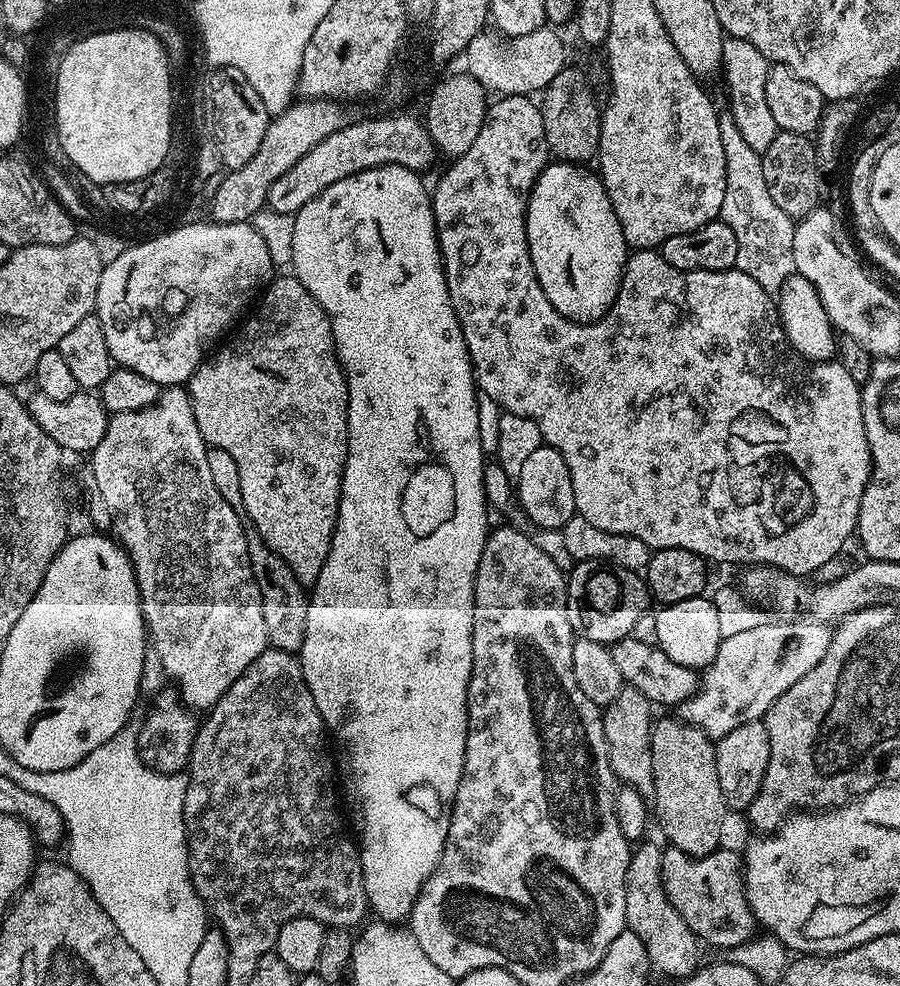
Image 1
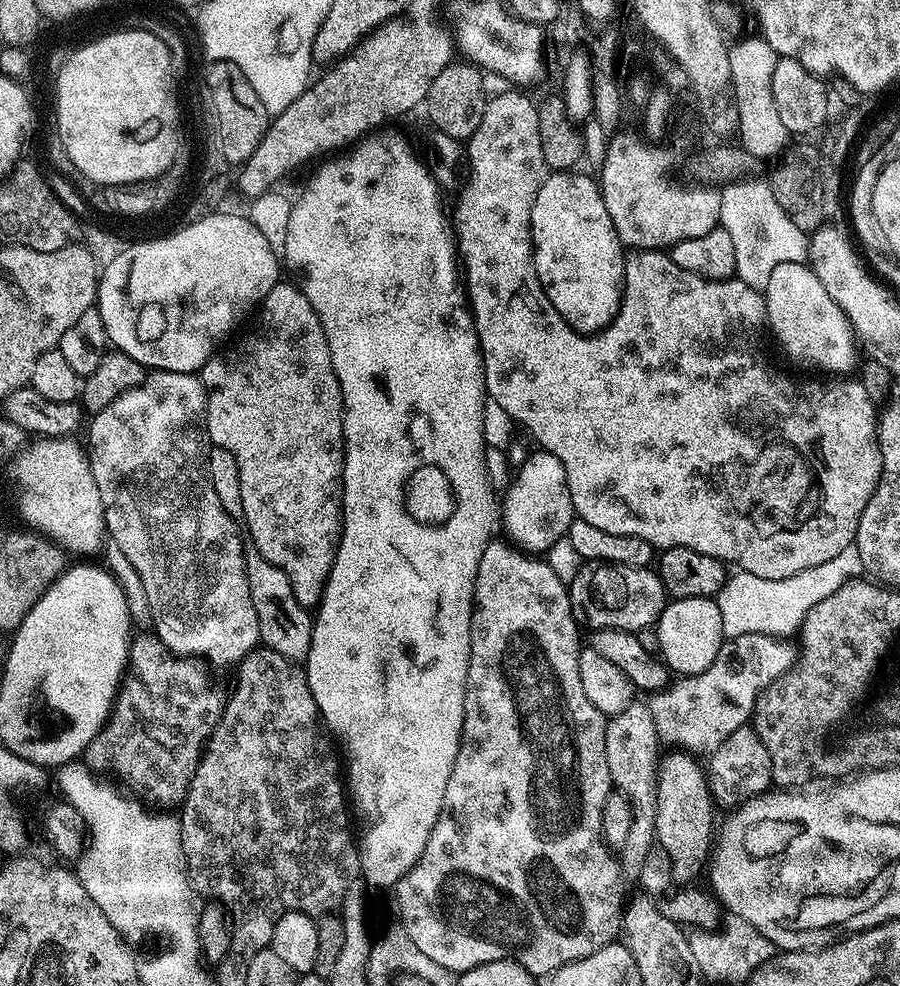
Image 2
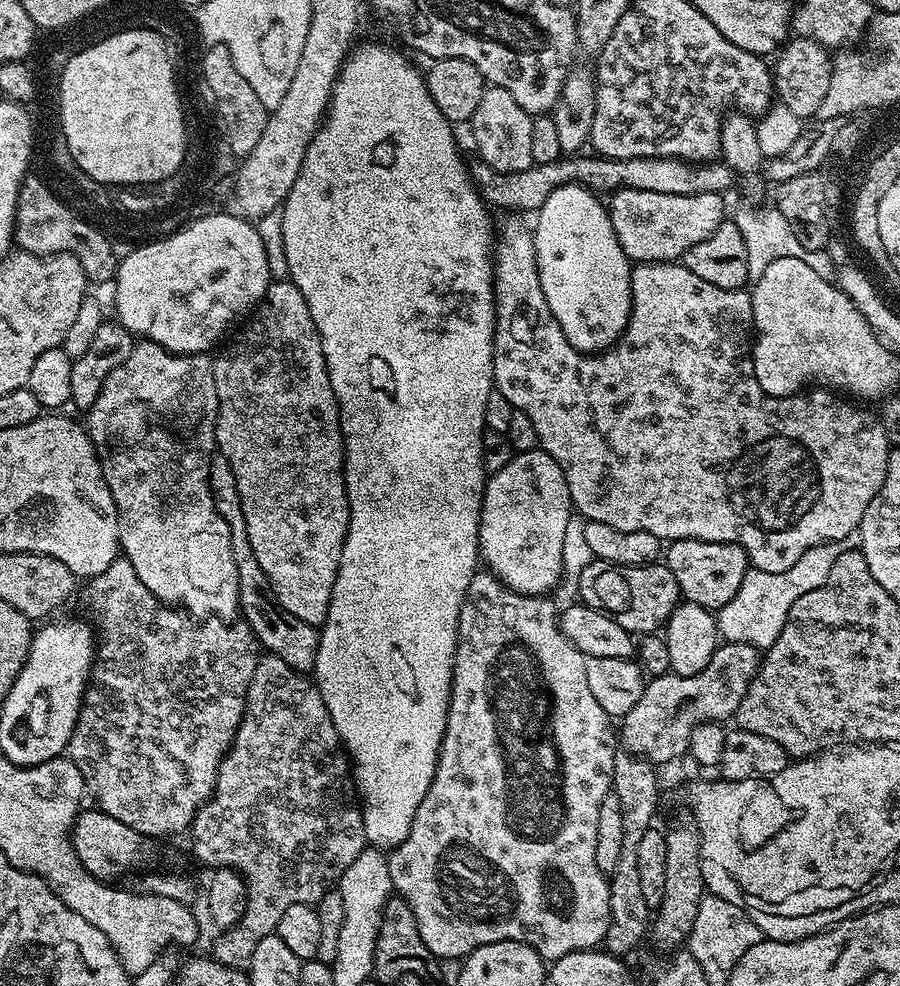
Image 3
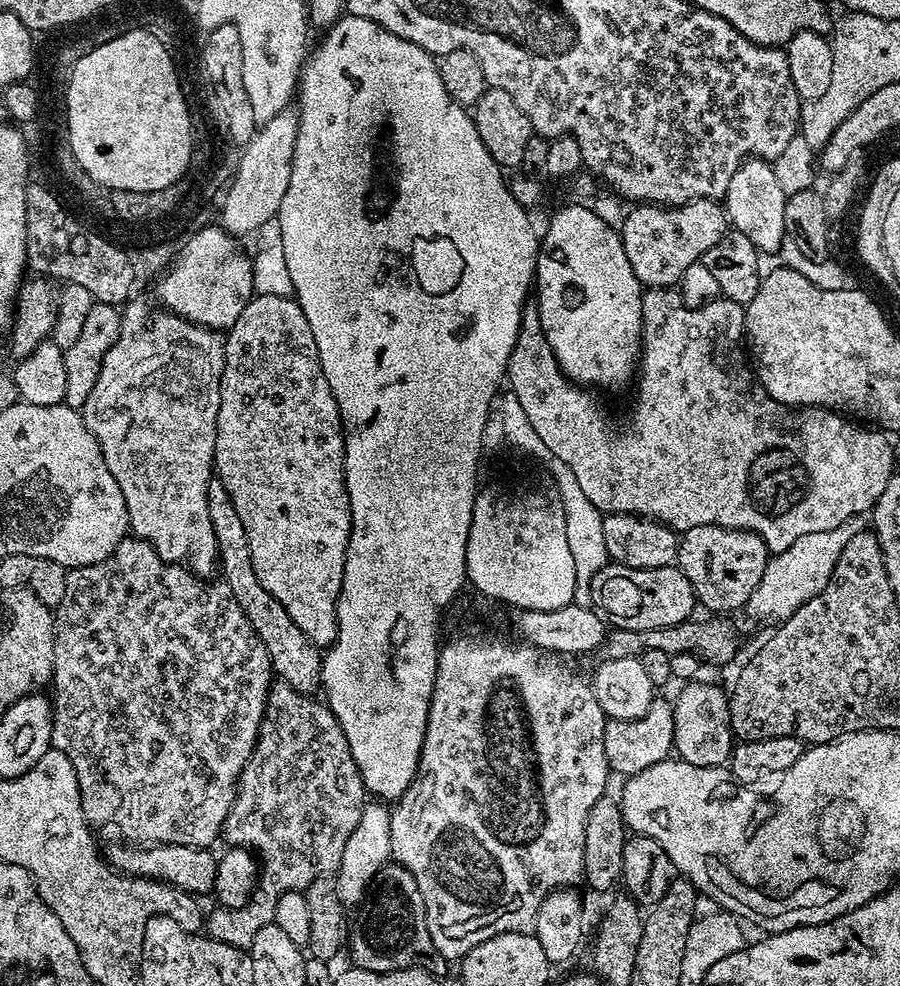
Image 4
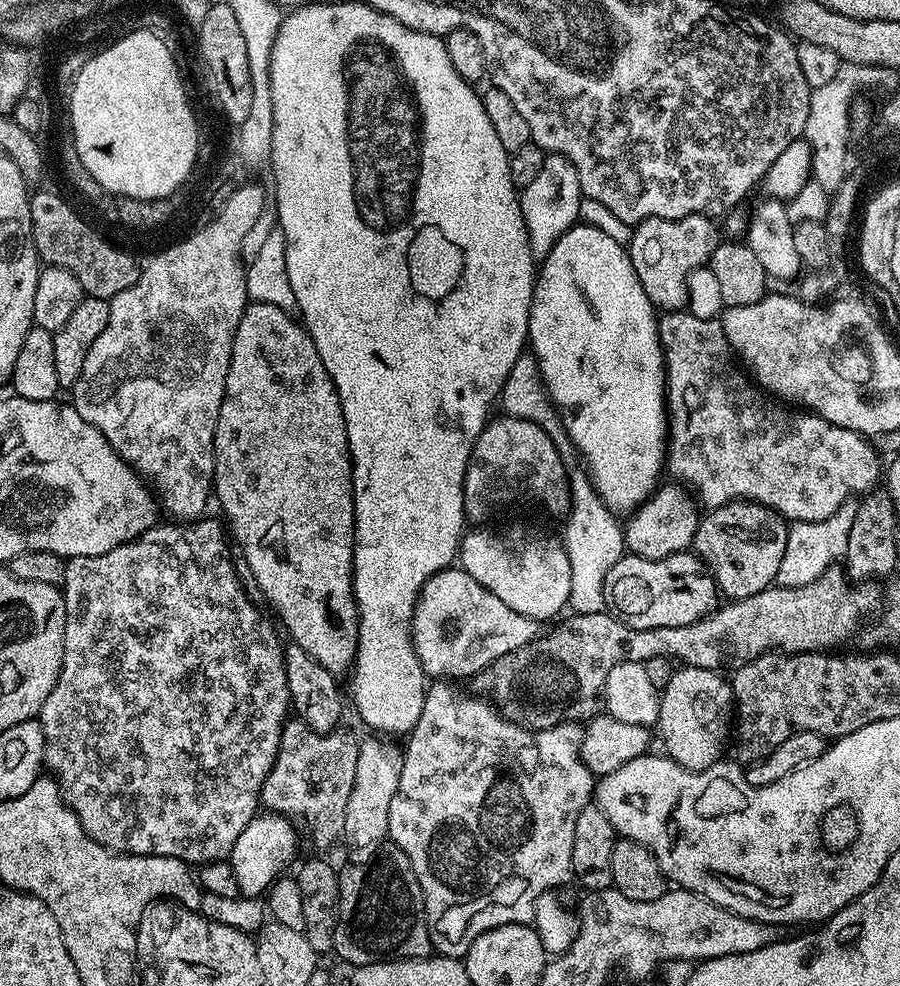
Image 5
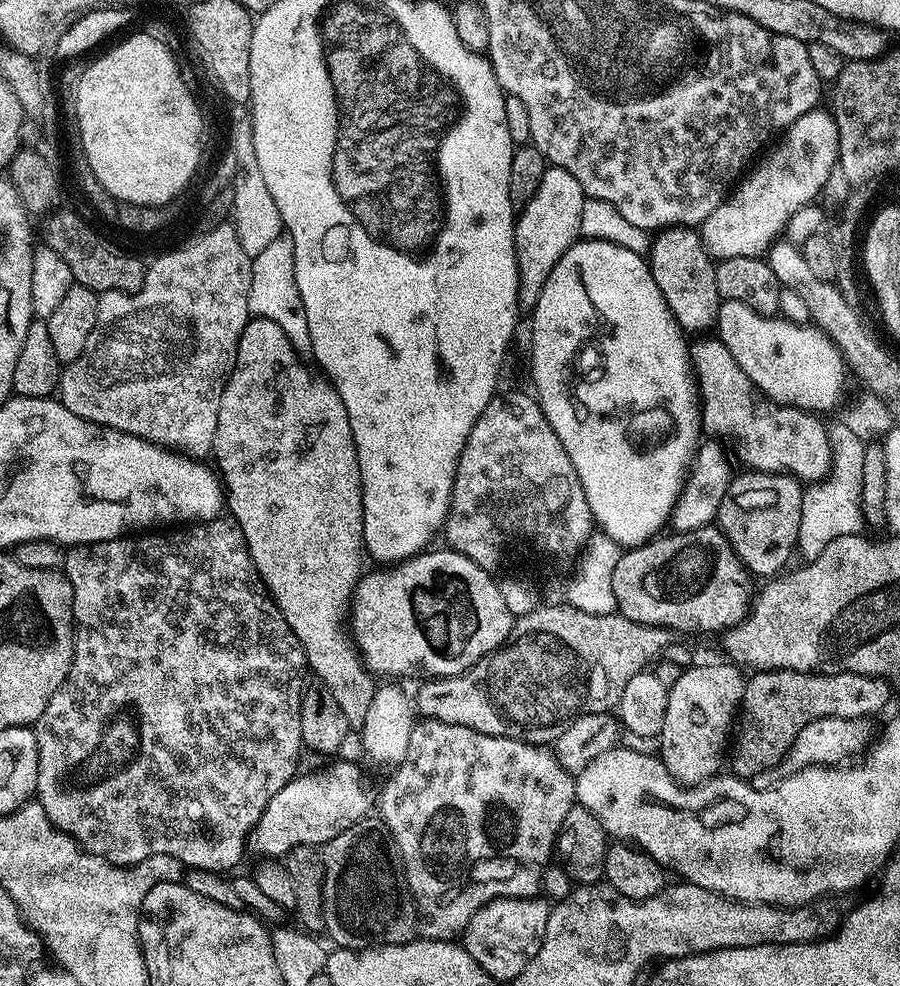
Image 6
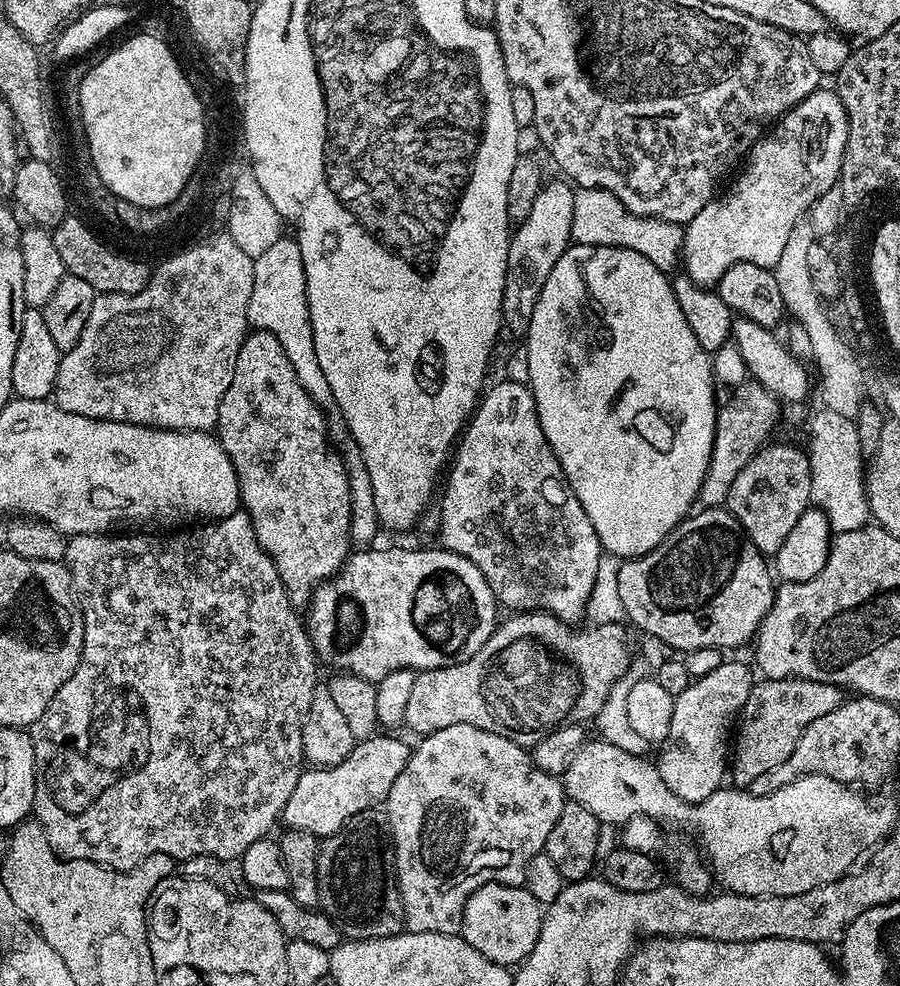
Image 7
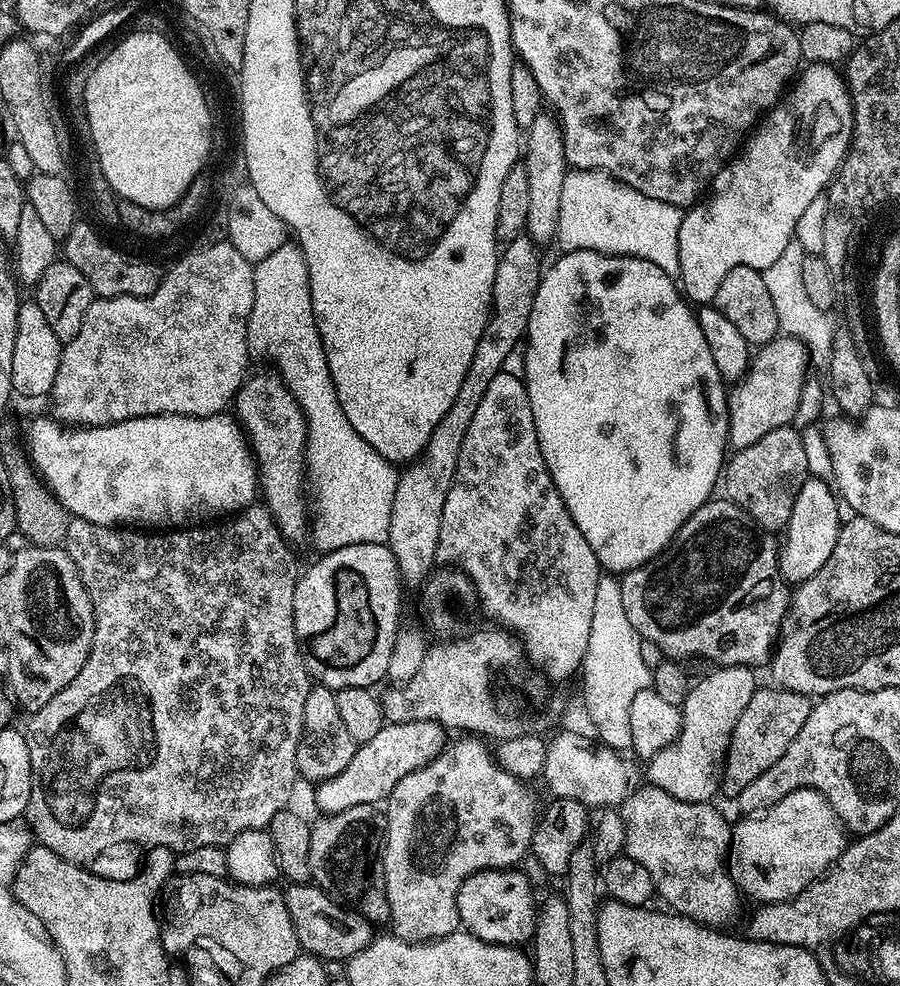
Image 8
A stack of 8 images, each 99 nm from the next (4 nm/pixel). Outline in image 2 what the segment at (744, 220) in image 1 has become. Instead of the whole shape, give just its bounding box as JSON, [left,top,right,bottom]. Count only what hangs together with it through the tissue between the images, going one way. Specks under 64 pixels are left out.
[719,178,809,290]

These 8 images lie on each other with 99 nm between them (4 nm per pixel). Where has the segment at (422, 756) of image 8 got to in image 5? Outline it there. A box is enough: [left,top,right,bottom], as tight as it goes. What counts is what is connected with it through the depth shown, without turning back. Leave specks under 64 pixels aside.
[230,814,297,898]

